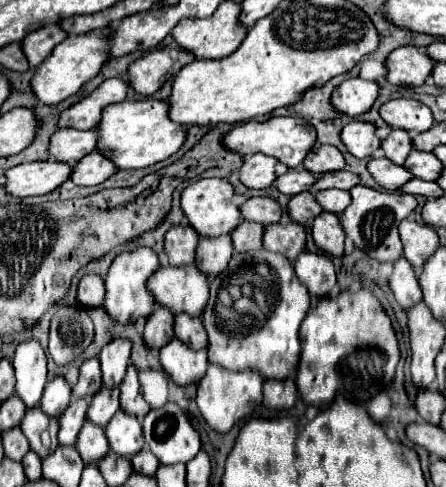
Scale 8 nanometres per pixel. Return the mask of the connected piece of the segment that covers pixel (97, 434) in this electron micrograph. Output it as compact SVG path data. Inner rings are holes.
M84 423L76 449L80 451L80 457L84 463L98 463L108 453L108 439L104 439L104 427L96 427L94 423Z

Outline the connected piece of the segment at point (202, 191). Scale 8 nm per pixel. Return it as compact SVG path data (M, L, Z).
M198 179L196 183L188 185L182 191L182 211L188 219L188 223L202 235L202 237L218 237L224 233L230 233L242 219L240 207L232 203L234 187L228 179Z

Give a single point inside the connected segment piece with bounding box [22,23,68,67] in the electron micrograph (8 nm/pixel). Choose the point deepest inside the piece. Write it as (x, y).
(37, 46)

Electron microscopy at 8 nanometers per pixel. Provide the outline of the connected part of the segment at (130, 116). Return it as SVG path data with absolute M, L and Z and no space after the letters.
M140 99L140 101L122 101L108 105L104 109L102 121L96 127L100 133L98 151L110 157L120 169L142 169L174 155L186 141L186 127L172 123L168 101L160 99Z

